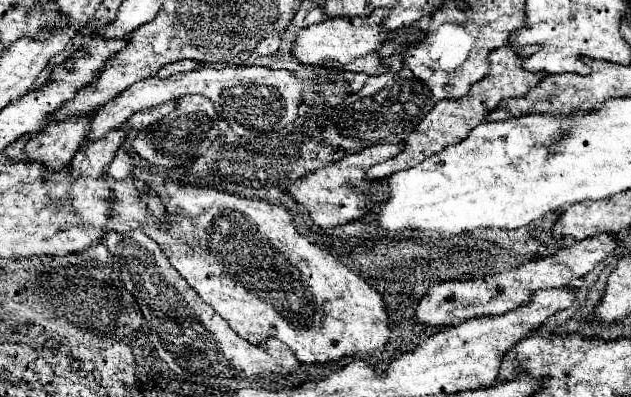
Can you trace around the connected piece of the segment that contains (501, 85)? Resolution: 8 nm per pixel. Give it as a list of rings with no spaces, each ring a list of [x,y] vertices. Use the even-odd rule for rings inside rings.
[[[502,46],[498,50],[494,50],[488,56],[488,66],[490,72],[486,74],[486,78],[482,78],[482,82],[476,82],[470,88],[470,94],[466,94],[466,98],[458,98],[458,100],[446,100],[446,102],[438,102],[438,106],[434,106],[434,110],[430,110],[426,114],[426,118],[418,124],[418,130],[414,130],[414,134],[410,134],[410,138],[406,140],[406,148],[402,152],[406,152],[406,160],[404,154],[398,154],[396,158],[378,164],[374,168],[368,170],[368,178],[382,178],[386,174],[392,174],[394,170],[404,170],[404,168],[412,168],[416,164],[420,164],[422,160],[430,158],[432,154],[444,150],[446,146],[462,140],[468,132],[468,128],[478,126],[484,116],[488,112],[492,112],[504,98],[520,98],[526,96],[526,92],[536,86],[542,78],[542,74],[526,74],[526,70],[522,70],[518,66],[518,56],[514,54],[514,50],[510,50],[510,46]]]

